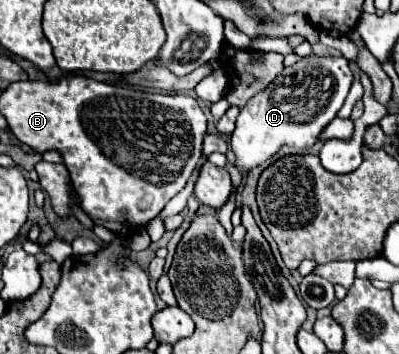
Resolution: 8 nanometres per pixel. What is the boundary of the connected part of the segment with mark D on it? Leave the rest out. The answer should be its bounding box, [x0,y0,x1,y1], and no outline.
[231,57,353,175]

